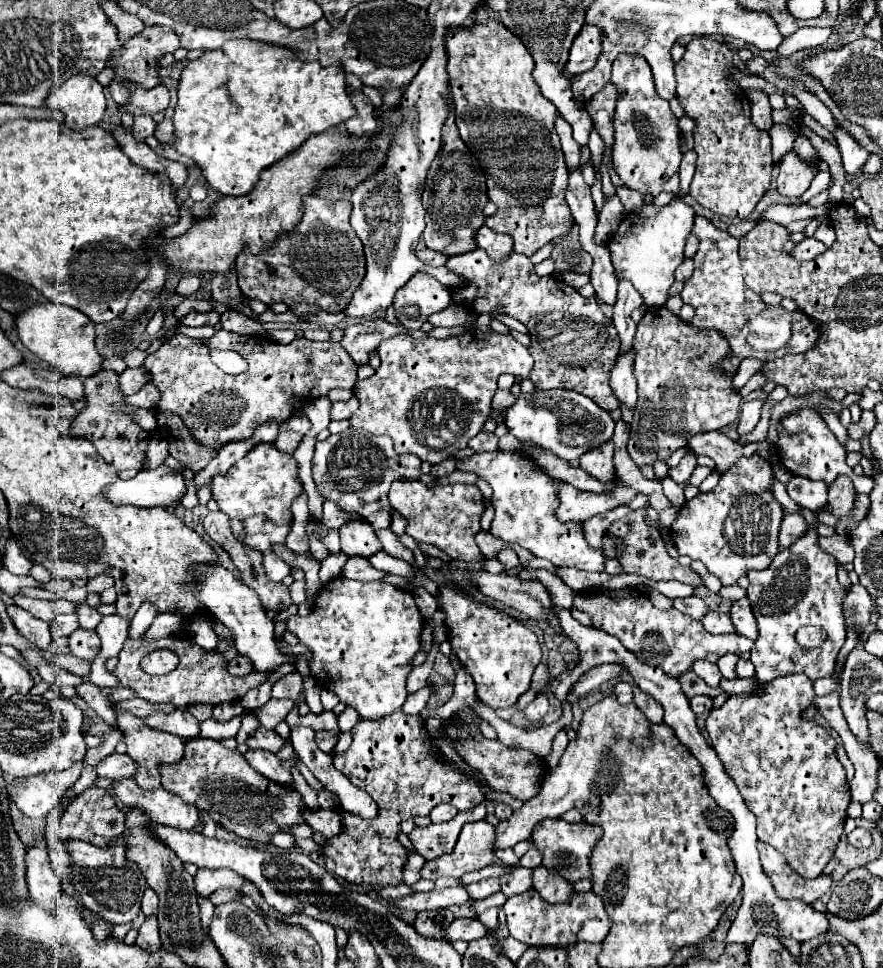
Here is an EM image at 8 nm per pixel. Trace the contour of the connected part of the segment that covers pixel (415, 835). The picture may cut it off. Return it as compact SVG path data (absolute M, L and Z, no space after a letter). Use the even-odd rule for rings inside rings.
M480 803L478 807L474 807L470 811L460 811L452 821L446 821L440 825L432 823L428 827L416 827L410 833L410 841L416 847L416 851L424 859L430 861L430 859L446 855L454 849L462 825L466 825L470 821L480 821L484 817L486 817L486 803Z

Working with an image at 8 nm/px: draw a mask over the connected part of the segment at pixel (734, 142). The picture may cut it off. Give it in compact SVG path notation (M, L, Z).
M704 37L692 39L686 45L684 57L674 67L676 99L686 115L696 121L694 151L698 159L690 195L716 215L746 221L770 187L772 151L768 133L758 131L750 121L750 101L746 93L722 77L730 61L730 47Z

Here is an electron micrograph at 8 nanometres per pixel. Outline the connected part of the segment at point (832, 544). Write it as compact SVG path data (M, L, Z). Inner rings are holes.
M834 535L834 537L818 537L818 547L832 555L838 563L846 565L854 561L854 549L850 547L850 539L846 535Z

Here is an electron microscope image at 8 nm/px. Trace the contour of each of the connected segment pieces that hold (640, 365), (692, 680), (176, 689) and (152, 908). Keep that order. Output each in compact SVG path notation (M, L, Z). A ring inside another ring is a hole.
M648 307L634 337L634 377L638 381L638 405L628 439L628 453L638 467L652 465L656 459L668 459L672 451L684 447L696 433L718 431L738 419L742 397L732 389L732 379L716 371L716 363L728 353L726 339L718 331L696 331L666 307Z
M686 671L684 675L680 675L680 683L682 683L682 689L684 689L684 693L686 693L688 699L692 699L694 695L716 697L720 693L720 689L712 689L706 683L702 683L702 679L698 679L692 671Z
M142 637L136 641L126 641L124 649L118 655L120 663L118 667L112 671L114 677L118 677L120 687L126 687L130 691L134 691L136 697L150 701L150 703L172 703L174 707L188 707L192 703L206 703L206 705L220 705L226 701L238 701L242 699L250 689L262 685L268 675L262 673L250 673L246 677L232 677L226 671L226 659L214 651L214 653L206 653L202 647L198 647L192 639L178 639L178 637L164 637L160 641L154 643L144 643ZM156 649L170 649L172 653L178 655L180 663L174 671L166 673L166 675L148 675L142 671L140 661L144 655L156 651Z
M150 887L144 891L142 913L144 913L144 915L156 915L156 913L158 913L158 895L156 895L156 891L150 889Z

